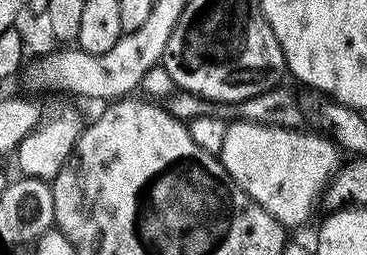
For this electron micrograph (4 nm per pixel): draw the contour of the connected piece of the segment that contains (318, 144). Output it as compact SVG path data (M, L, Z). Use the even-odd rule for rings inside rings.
M234 121L227 126L224 133L224 149L221 153L221 161L224 169L276 221L280 221L283 227L293 229L293 227L302 227L310 219L314 207L319 206L322 192L330 184L330 178L338 172L340 166L340 148L333 139L325 134L317 133L313 135L307 129L295 129L292 127L273 127L263 123L248 123L245 121Z

